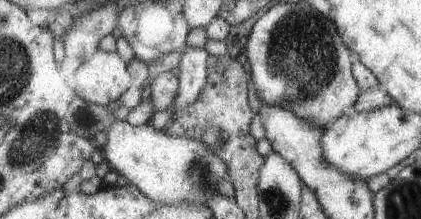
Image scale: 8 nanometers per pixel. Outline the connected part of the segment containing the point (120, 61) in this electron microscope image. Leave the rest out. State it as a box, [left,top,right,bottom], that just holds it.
[77,50,132,106]

